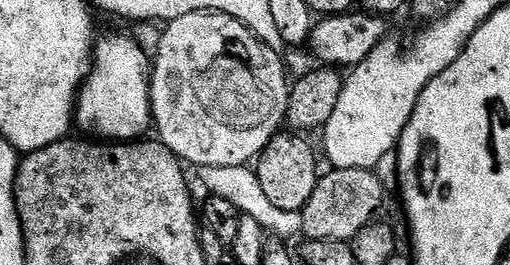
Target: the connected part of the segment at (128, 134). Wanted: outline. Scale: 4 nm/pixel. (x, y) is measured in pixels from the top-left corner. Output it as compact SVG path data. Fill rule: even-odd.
M106 36L97 41L94 46L94 62L90 72L78 94L76 105L76 124L82 127L83 133L106 142L134 142L145 137L152 128L152 109L150 107L150 77L152 75L152 60L138 45L137 39L130 36Z

